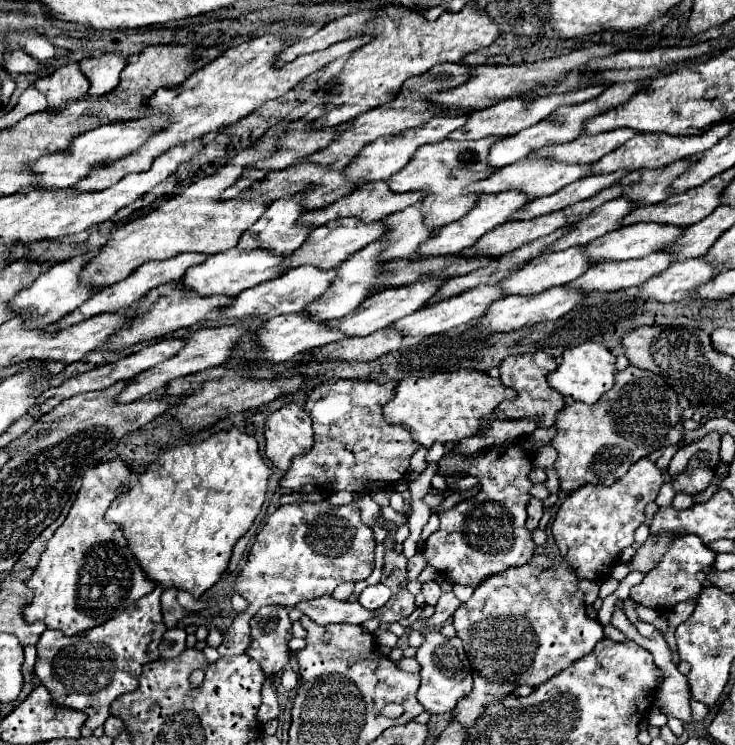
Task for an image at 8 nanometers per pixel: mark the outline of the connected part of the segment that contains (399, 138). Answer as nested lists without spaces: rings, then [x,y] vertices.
[[[453,115],[453,117],[433,117],[431,121],[427,121],[427,125],[419,125],[415,129],[407,129],[407,133],[399,133],[395,137],[379,137],[379,141],[373,141],[371,145],[365,145],[357,155],[355,161],[345,167],[343,173],[347,173],[347,177],[351,177],[351,181],[359,181],[359,185],[367,183],[367,181],[387,181],[391,175],[395,175],[397,171],[401,171],[409,161],[411,155],[417,151],[417,147],[425,145],[425,143],[437,143],[447,139],[449,133],[453,133],[455,129],[463,127],[467,121],[467,115]]]

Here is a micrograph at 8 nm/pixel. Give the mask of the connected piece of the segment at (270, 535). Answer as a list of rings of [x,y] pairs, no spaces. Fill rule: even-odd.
[[[327,499],[319,503],[293,503],[279,507],[259,531],[247,565],[241,569],[235,593],[249,605],[235,617],[223,643],[217,647],[219,655],[241,655],[249,647],[249,621],[265,605],[295,607],[301,601],[331,595],[343,581],[363,581],[371,575],[375,561],[373,531],[363,525],[359,507],[355,503],[333,507]]]

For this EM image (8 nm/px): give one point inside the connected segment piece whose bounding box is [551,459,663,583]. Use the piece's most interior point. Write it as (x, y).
(596, 522)

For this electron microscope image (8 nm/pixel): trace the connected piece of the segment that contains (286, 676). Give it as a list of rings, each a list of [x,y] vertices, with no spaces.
[[[286,670],[280,677],[280,683],[286,691],[291,691],[299,684],[299,677],[293,670]]]

